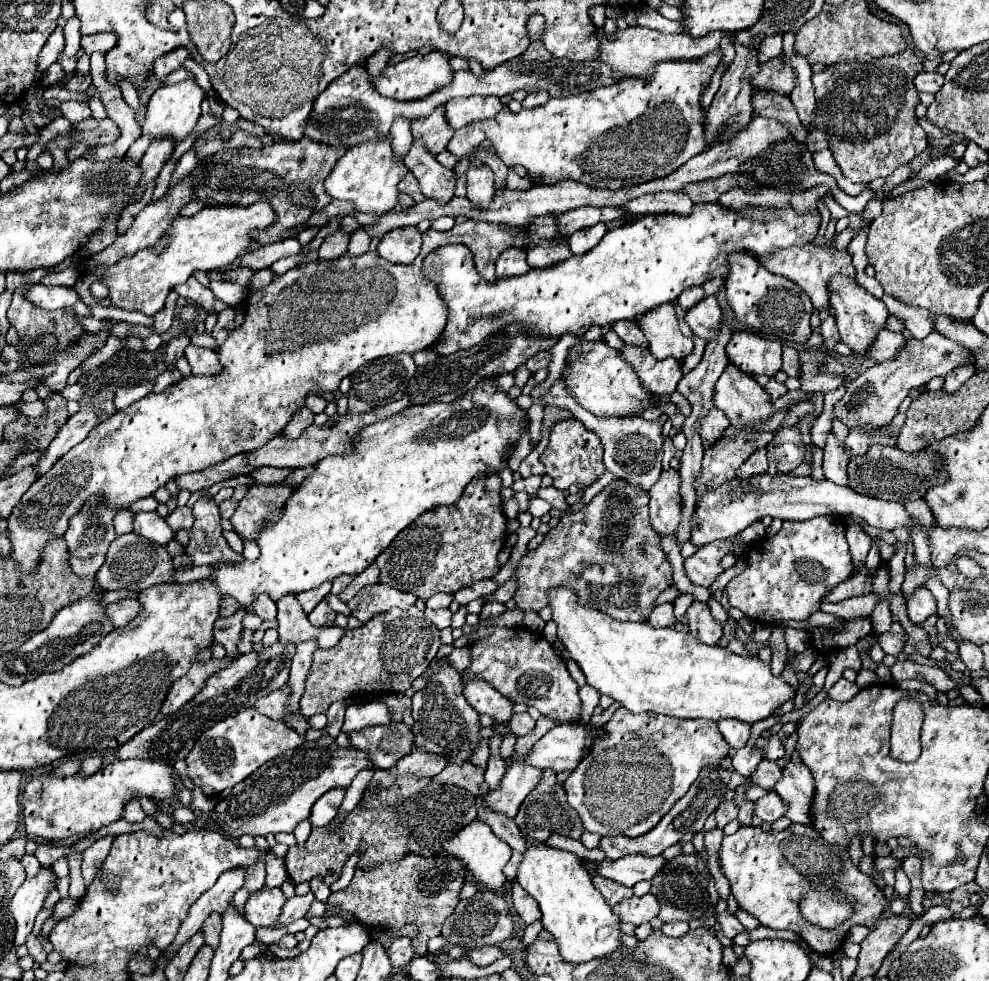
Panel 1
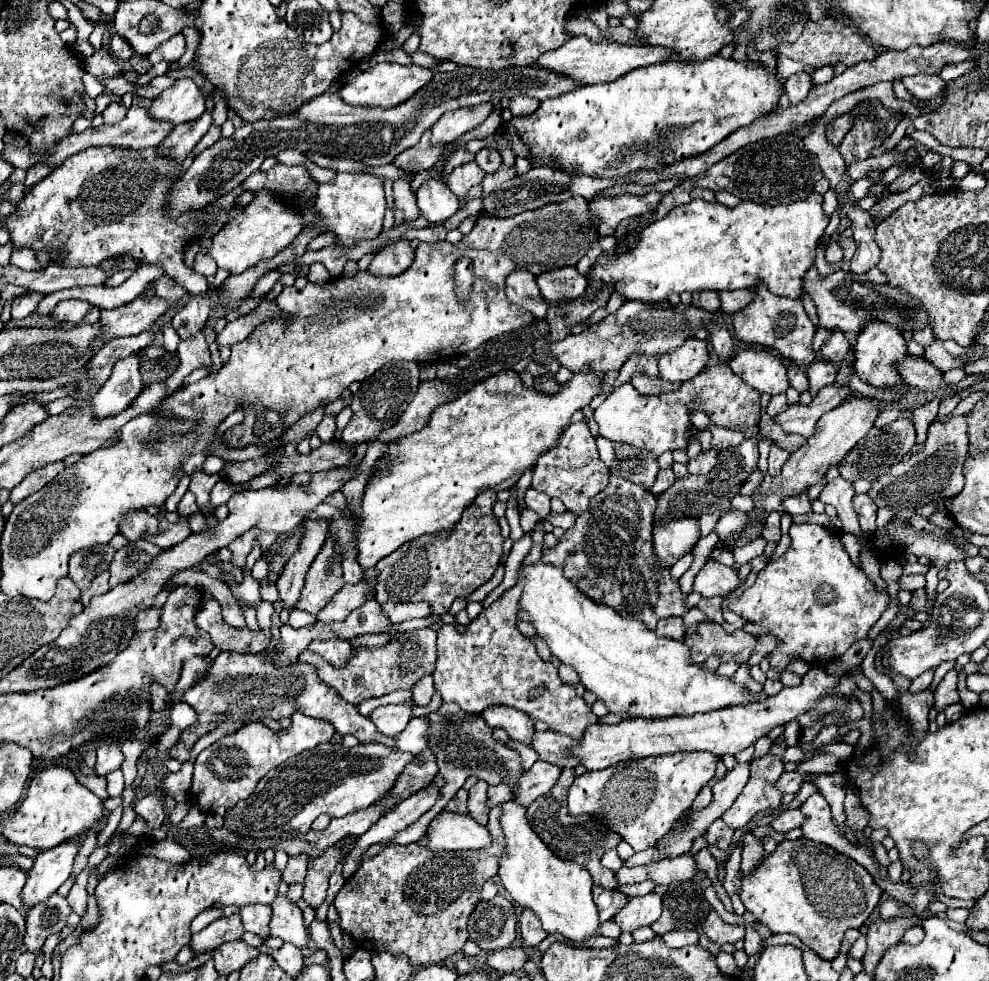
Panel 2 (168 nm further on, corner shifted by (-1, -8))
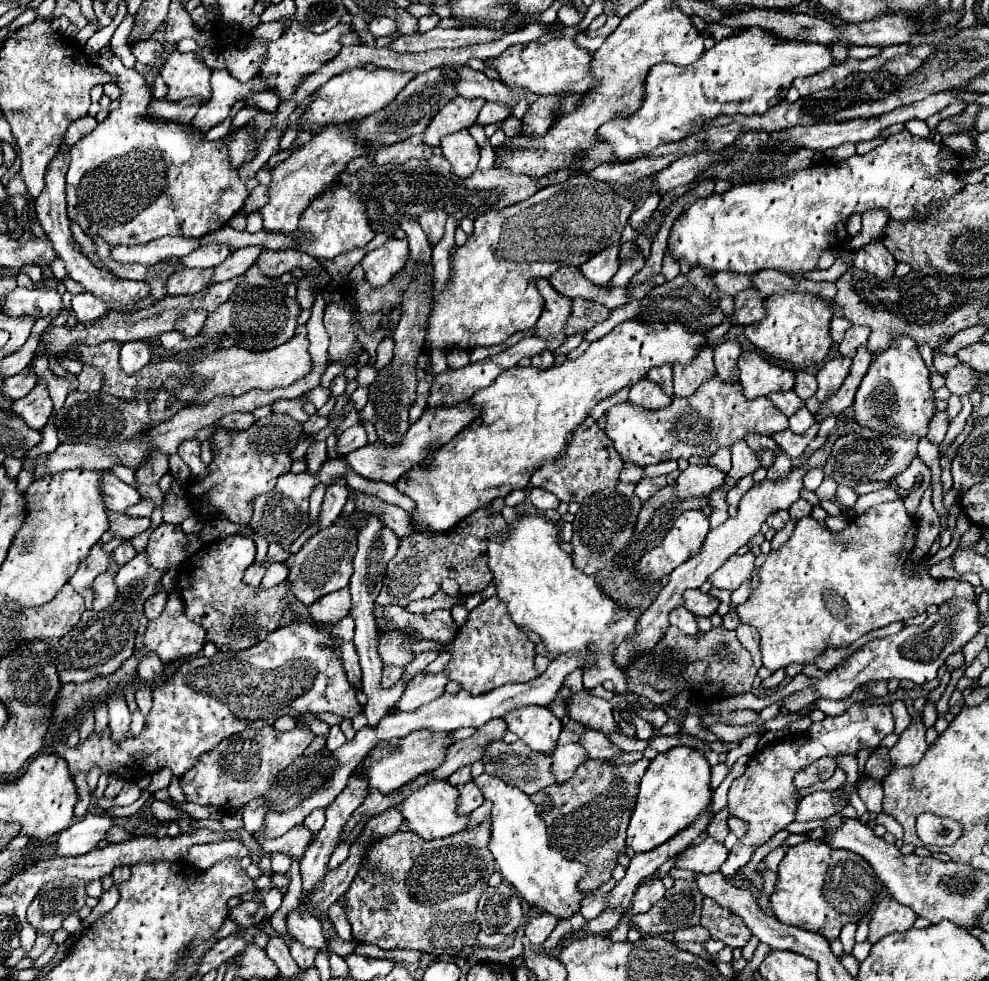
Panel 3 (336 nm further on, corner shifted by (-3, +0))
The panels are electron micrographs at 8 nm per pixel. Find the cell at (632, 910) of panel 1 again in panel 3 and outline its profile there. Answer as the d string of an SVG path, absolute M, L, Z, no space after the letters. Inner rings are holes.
M650 877L650 879L642 881L634 893L632 911L634 913L646 913L656 901L660 901L664 897L664 893L666 893L666 889L664 889L660 877Z

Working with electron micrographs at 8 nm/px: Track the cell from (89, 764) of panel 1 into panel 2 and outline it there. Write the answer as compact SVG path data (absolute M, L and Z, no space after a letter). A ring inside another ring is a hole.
M100 745L96 753L98 753L98 761L94 767L96 775L108 775L114 769L120 769L120 765L124 761L124 755L118 745Z

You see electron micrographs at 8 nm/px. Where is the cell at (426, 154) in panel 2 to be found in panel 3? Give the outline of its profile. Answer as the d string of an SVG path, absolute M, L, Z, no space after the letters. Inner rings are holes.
M423 133L417 134L409 137L406 141L398 141L396 145L388 145L388 149L378 149L374 153L374 165L404 163L406 159L412 159L412 157L418 157L418 159L432 157L432 147L424 145L423 138Z

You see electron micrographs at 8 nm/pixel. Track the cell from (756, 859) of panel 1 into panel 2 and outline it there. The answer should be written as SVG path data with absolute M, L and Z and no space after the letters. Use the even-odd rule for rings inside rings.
M784 839L774 853L760 859L750 875L742 875L740 899L748 913L772 933L792 933L826 961L832 961L846 929L860 929L882 897L874 877L854 859L810 839Z

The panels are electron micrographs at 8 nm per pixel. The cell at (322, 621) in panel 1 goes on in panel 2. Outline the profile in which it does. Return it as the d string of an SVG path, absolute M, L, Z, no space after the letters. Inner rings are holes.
M332 637L330 641L312 641L308 649L322 655L332 665L344 665L350 657L350 643L340 637Z

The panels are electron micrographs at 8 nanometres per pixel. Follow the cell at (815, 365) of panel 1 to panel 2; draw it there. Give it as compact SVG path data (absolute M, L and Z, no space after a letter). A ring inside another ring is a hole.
M816 361L806 369L808 381L810 381L810 393L816 395L818 389L832 385L836 379L836 367L828 361Z

